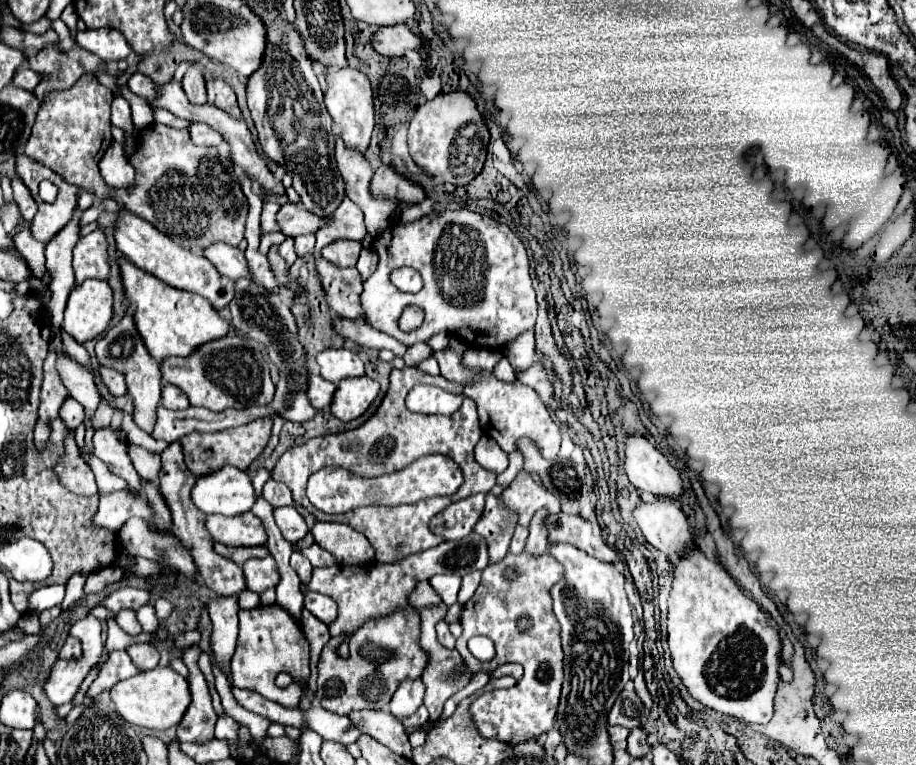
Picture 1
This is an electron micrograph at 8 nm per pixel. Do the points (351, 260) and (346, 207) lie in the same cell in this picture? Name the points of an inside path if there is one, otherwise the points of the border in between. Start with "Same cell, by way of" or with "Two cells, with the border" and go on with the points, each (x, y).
Two cells, with the border (320, 254), (321, 251), (325, 247), (327, 247), (327, 245), (330, 245), (336, 240), (348, 239), (361, 242)

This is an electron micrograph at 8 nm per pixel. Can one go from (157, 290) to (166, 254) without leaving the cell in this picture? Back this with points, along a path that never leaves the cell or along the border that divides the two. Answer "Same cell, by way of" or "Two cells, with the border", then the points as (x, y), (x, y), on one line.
Two cells, with the border (125, 258), (133, 263), (135, 267), (154, 275), (163, 283), (171, 285), (171, 287), (202, 295), (219, 311)

